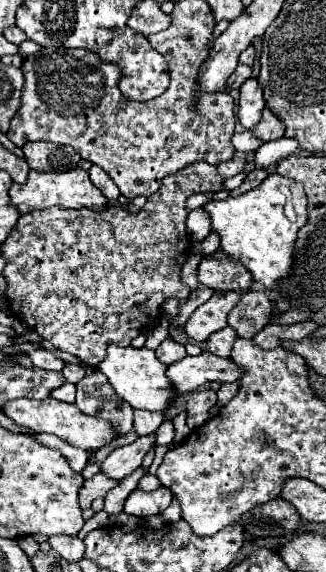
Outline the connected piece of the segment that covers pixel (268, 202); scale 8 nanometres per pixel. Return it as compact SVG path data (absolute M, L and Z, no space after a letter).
M271 172L259 186L225 200L209 200L201 206L211 218L211 230L221 238L221 250L241 262L269 290L279 290L277 280L289 274L297 230L307 222L307 198L303 186Z

